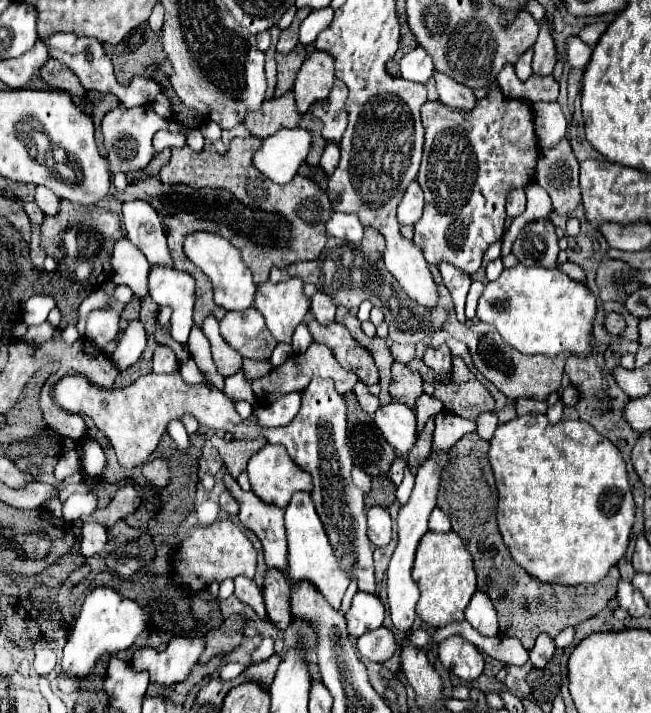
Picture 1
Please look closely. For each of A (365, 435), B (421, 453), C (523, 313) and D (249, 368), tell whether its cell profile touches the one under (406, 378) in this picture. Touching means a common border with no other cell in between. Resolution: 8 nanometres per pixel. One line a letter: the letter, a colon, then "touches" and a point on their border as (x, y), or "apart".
A: apart
B: apart
C: apart
D: apart

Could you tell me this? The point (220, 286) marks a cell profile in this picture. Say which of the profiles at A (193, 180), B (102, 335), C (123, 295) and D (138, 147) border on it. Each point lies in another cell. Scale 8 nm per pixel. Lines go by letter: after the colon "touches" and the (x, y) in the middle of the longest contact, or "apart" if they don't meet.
A: touches (246, 266)
B: apart
C: apart
D: apart

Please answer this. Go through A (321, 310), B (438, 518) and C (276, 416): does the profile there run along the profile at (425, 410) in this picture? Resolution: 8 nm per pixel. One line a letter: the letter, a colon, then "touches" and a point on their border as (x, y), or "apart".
A: apart
B: apart
C: apart

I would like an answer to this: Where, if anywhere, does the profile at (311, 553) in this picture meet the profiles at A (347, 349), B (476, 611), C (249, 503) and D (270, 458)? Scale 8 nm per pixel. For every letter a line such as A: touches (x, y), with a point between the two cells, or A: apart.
A: apart
B: apart
C: touches (285, 537)
D: touches (293, 493)

